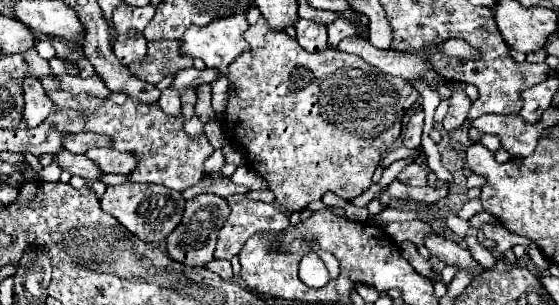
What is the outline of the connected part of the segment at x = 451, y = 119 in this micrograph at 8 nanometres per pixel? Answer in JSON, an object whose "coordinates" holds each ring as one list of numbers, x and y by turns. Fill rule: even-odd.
{"coordinates":[[460,90,460,92,454,92,452,98,450,98,450,110,448,110,448,114,444,116,444,120,442,120,444,130,452,132,452,130,460,128,460,126,466,122,466,118,468,118,470,104,472,104,470,98,468,98,466,94,462,94,462,90]]}

